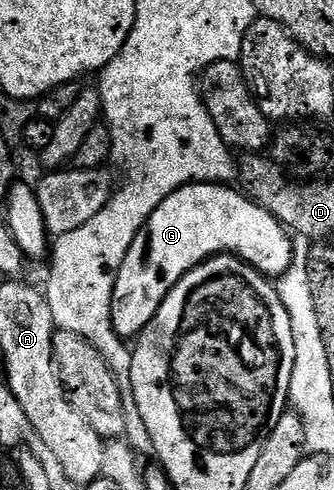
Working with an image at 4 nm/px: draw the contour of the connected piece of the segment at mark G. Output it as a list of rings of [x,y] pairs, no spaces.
[[[193,182],[191,186],[172,192],[172,196],[168,196],[168,200],[164,200],[164,204],[160,204],[160,208],[152,212],[136,240],[132,240],[132,248],[128,248],[128,256],[124,256],[117,270],[116,284],[110,297],[110,319],[114,325],[114,333],[119,338],[137,339],[142,329],[152,320],[152,316],[156,316],[160,304],[164,304],[168,292],[176,288],[180,279],[201,262],[215,258],[218,254],[232,254],[235,258],[241,258],[252,269],[267,276],[282,274],[289,268],[290,261],[294,258],[294,246],[290,243],[291,235],[286,227],[277,222],[253,198],[235,190],[229,190],[226,184]]]

